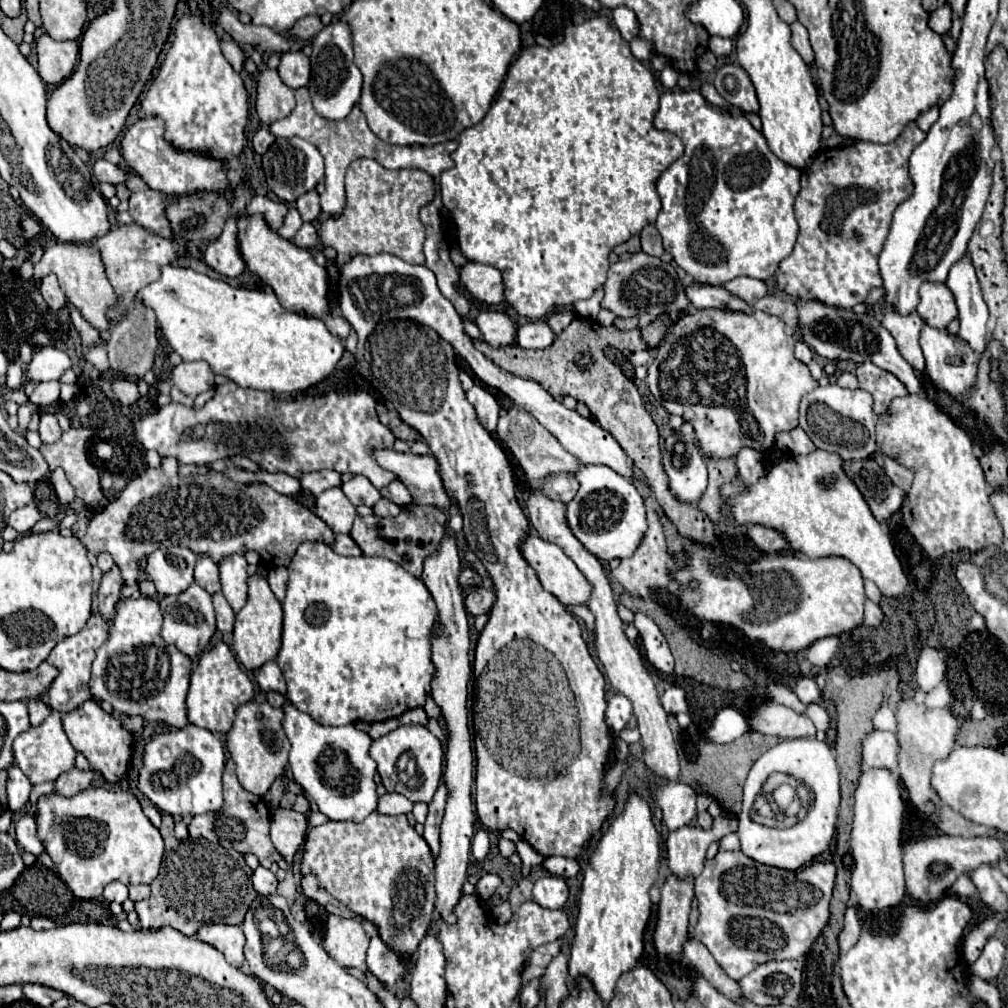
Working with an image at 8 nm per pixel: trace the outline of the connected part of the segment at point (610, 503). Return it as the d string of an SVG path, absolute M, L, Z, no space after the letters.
M585 465L583 469L575 471L575 477L579 479L581 487L575 499L567 505L567 521L573 535L585 545L587 551L603 561L633 555L647 531L645 503L637 487L605 465Z

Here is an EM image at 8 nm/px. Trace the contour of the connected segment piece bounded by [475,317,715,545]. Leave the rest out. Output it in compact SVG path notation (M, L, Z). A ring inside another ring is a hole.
M583 317L573 319L573 323L563 331L563 335L559 335L559 339L553 341L553 345L549 345L547 349L539 349L539 351L523 351L519 345L507 345L507 347L493 349L493 347L487 347L487 343L483 343L481 339L475 341L475 347L487 359L491 359L497 367L501 367L517 377L533 379L533 381L541 383L555 397L571 395L579 403L585 403L591 409L591 415L599 421L599 425L617 439L617 443L623 447L623 451L633 459L635 467L645 475L649 487L653 489L653 495L657 497L659 507L663 509L667 519L677 527L679 535L699 541L703 545L709 545L711 541L715 541L713 523L699 507L695 507L691 503L681 503L675 495L671 495L669 477L661 463L657 425L653 423L651 415L645 411L645 405L643 405L641 395L639 395L637 387L633 385L633 381L629 381L623 375L623 371L605 357L607 347L615 347L615 349L623 351L627 347L645 347L645 345L647 343L643 341L639 329L621 331L613 325L603 327L603 325L599 325L599 321L583 319ZM581 355L591 355L593 365L577 367L575 361Z

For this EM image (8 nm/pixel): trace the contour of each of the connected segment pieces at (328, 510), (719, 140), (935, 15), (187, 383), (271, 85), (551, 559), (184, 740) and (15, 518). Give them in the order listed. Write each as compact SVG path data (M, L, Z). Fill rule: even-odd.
M333 487L315 497L315 515L323 519L333 533L349 533L357 513L341 487Z
M665 91L665 93L661 93L661 107L659 107L657 115L655 115L655 127L657 127L657 129L663 129L663 131L675 133L675 135L683 141L683 145L685 145L683 157L677 159L677 161L661 175L661 179L657 181L657 191L659 191L659 195L661 195L663 209L661 209L659 217L657 217L655 227L657 227L657 231L659 231L661 237L663 237L663 247L665 247L665 251L673 255L675 263L677 263L683 271L687 271L691 277L695 277L695 279L697 279L699 283L703 283L703 285L723 285L723 283L727 283L727 281L731 281L731 279L735 279L735 277L741 277L741 275L753 277L753 279L761 279L761 281L769 279L769 277L777 271L777 265L781 263L781 259L785 259L785 257L791 253L791 249L793 249L793 245L795 245L795 239L797 239L799 227L797 227L797 219L795 219L795 213L793 213L793 201L795 201L797 193L801 191L801 185L799 185L801 169L783 163L783 161L769 149L769 145L767 145L763 133L759 133L759 131L747 121L745 115L735 115L735 117L733 117L729 111L707 103L705 97L703 97L699 91Z
M945 3L945 5L937 7L933 13L930 13L928 25L933 31L943 35L943 33L947 33L951 29L951 15L953 15L953 11Z
M203 361L179 363L171 371L171 381L183 395L197 397L213 387L213 371Z
M265 69L257 77L257 115L263 125L285 119L295 109L293 89L287 87L277 71Z
M529 533L525 539L521 539L521 545L519 545L519 551L523 555L523 559L535 569L541 585L553 593L565 607L569 605L575 605L575 603L587 603L589 595L591 595L591 583L587 583L587 579L583 577L583 573L575 567L575 563L563 553L563 549L559 545L553 545L553 543L547 543L543 541L539 535L535 533Z
M197 725L155 733L143 747L143 763L139 767L139 791L151 799L161 813L167 815L201 815L219 811L223 805L221 775L225 767L225 749L221 739Z
M31 501L29 505L17 509L17 511L13 511L13 513L9 515L9 525L11 525L13 529L17 529L19 533L29 533L29 529L31 529L41 517L43 517L43 515L39 513L35 501Z

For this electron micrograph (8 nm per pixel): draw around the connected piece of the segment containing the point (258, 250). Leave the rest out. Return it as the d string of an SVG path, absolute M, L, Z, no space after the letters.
M247 215L239 219L239 249L249 271L259 275L263 283L267 283L275 291L279 303L287 311L305 313L317 319L323 319L325 315L331 313L327 297L329 293L327 269L317 265L307 249L295 247L291 241L281 239L275 231L267 227L267 223L263 223L263 219L259 219L259 215L255 215L255 219L247 219Z

